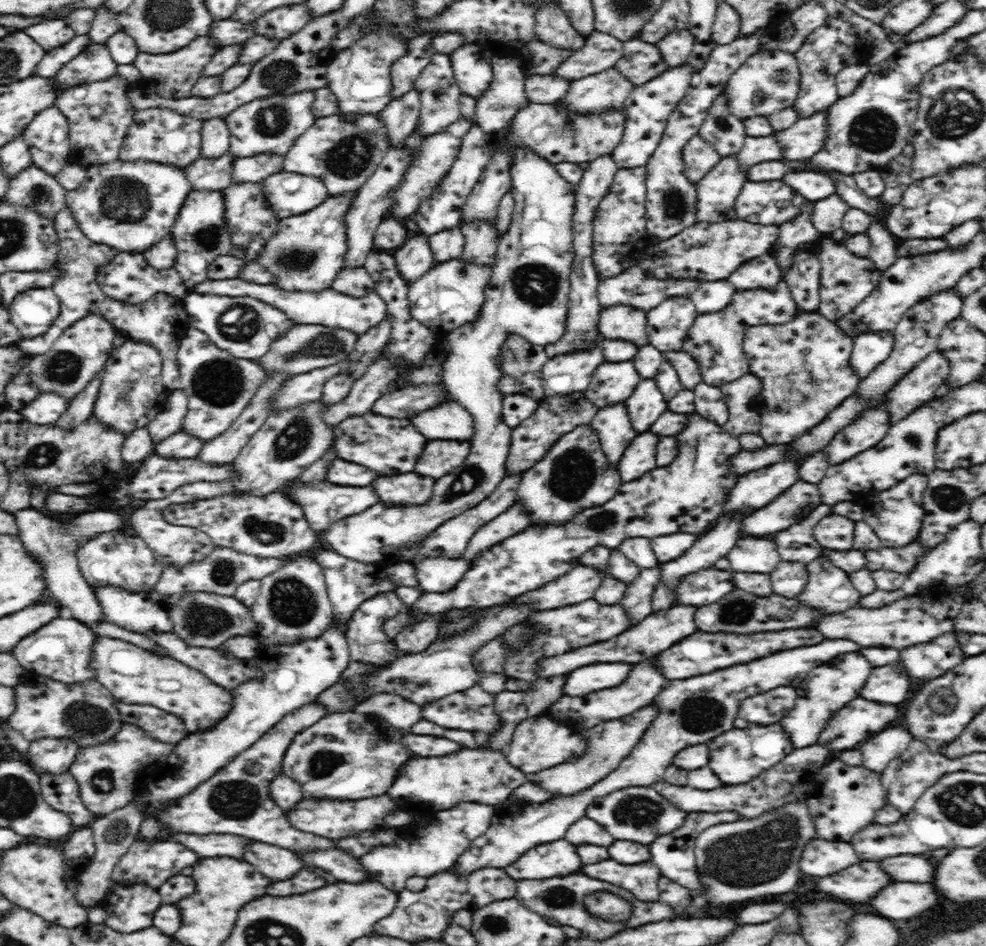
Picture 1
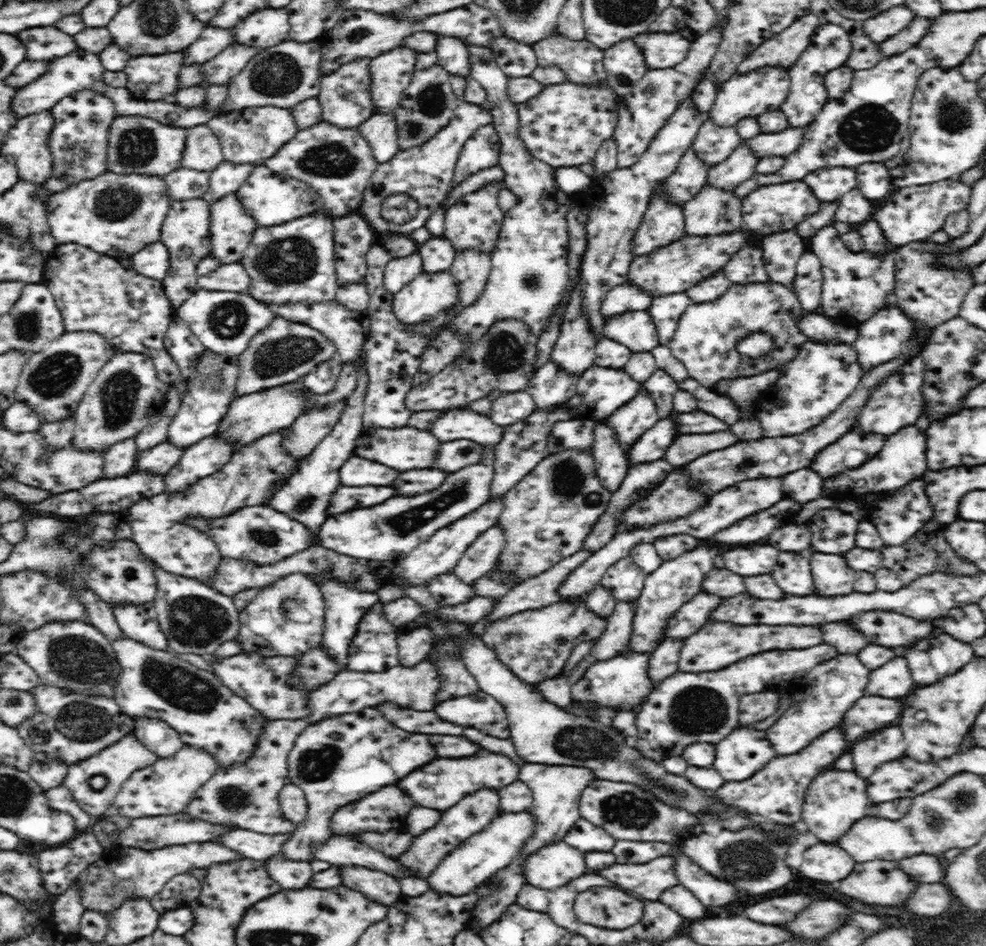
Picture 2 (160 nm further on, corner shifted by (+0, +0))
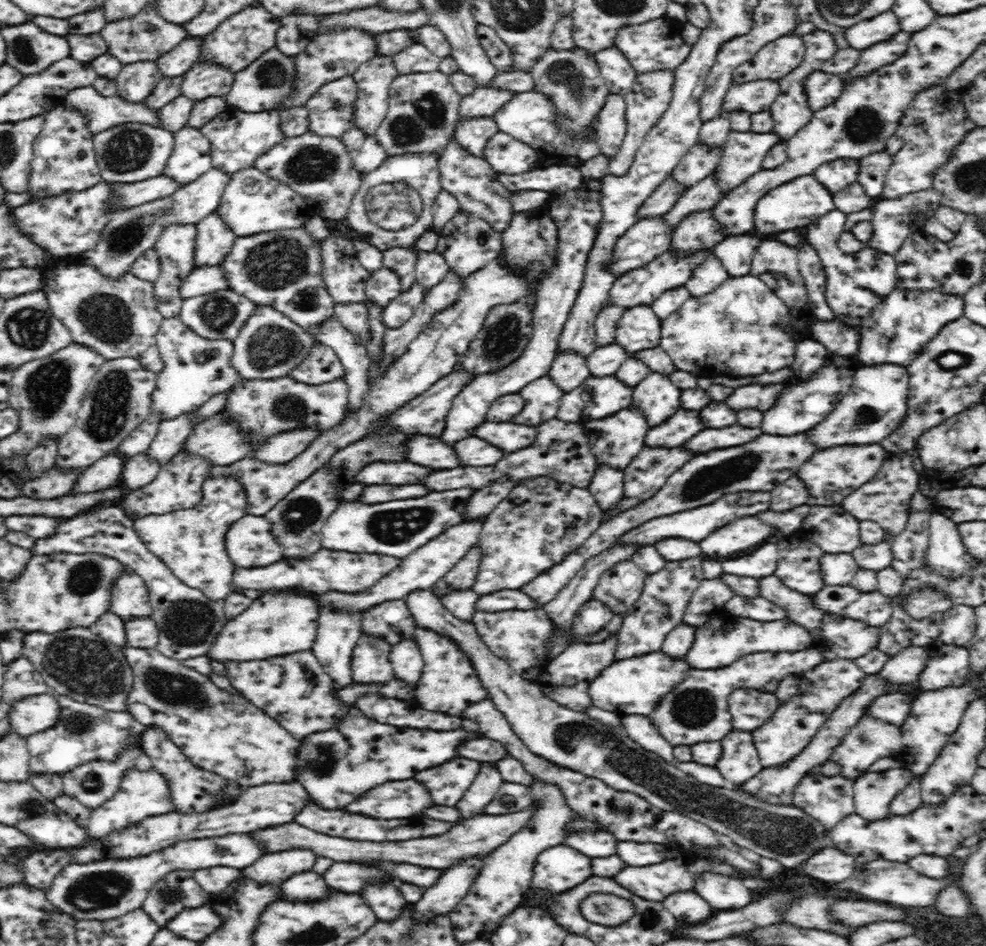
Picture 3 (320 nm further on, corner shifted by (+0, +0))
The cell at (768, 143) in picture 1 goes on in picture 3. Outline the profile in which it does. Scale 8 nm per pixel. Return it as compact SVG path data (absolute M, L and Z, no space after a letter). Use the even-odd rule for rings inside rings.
M708 174L704 180L698 181L694 186L686 190L685 194L677 200L677 204L664 217L667 223L675 229L680 223L680 220L686 218L686 214L713 208L717 202L722 200L724 194L726 192L722 192L721 188L717 186L715 174Z

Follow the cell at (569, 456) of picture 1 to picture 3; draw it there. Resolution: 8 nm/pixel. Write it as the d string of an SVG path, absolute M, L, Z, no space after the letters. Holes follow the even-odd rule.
M554 475L532 476L528 481L512 487L508 496L483 520L477 546L482 548L483 562L479 564L473 591L480 596L504 589L518 590L532 582L539 574L559 564L571 555L601 525L603 510L589 488L576 488L554 479Z

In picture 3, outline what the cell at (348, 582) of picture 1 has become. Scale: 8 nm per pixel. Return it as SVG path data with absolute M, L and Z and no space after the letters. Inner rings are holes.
M322 606L319 610L317 635L311 649L320 661L322 668L324 668L324 672L331 676L336 688L346 688L354 681L351 675L351 660L356 642L363 635L361 632L363 612L344 612L343 610L332 610L325 606Z

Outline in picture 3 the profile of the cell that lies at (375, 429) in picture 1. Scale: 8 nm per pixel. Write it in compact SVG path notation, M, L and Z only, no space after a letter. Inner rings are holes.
M418 436L416 440L412 440L408 460L430 466L434 470L452 470L460 466L454 447L430 436Z

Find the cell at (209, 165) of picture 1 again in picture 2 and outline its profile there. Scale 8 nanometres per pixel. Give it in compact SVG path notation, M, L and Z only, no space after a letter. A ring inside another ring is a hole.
M180 167L163 176L167 183L167 195L171 200L190 200L201 197L208 190L209 171L198 172Z

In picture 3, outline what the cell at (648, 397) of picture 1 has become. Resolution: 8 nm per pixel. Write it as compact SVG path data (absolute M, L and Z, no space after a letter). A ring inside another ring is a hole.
M633 403L624 409L616 412L613 416L582 423L584 434L589 440L592 454L599 466L605 464L623 471L634 460L640 449L644 447L644 439L649 430L648 421L644 419L644 413L640 413L640 409Z

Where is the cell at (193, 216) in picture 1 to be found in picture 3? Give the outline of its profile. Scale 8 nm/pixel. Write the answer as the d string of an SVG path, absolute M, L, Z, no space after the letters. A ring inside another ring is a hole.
M172 224L162 230L155 242L155 251L160 261L160 276L152 284L155 286L155 298L159 301L159 312L164 319L179 317L184 302L180 288L184 280L195 268L196 224Z

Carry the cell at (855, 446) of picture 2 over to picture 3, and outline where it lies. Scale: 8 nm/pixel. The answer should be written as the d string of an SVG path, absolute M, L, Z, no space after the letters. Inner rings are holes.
M880 443L844 444L816 451L798 470L798 476L802 478L809 494L808 504L822 506L840 504L846 496L868 482L876 471L880 470L887 454L888 451Z

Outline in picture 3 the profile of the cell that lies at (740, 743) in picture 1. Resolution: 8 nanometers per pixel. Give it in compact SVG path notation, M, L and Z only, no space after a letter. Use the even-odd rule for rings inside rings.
M734 729L722 740L724 752L718 762L718 770L726 780L734 784L744 784L762 770L752 736L754 736L752 731Z

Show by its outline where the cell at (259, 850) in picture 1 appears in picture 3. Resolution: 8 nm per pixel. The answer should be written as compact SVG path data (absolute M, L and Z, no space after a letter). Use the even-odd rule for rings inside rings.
M312 871L296 872L281 886L286 900L320 900L330 890L324 877Z

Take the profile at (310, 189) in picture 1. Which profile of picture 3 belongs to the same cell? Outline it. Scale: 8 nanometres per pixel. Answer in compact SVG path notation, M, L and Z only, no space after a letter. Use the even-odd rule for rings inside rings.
M254 166L231 174L230 183L215 210L238 237L301 228L315 211L316 208L307 199L294 192L287 184L260 172Z

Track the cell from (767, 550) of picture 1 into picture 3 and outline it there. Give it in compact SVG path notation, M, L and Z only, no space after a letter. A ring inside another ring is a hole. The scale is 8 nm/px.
M764 544L752 556L738 558L738 560L726 560L726 562L722 562L722 566L728 574L762 578L762 576L772 576L774 574L776 560L778 560L778 548L774 544Z

